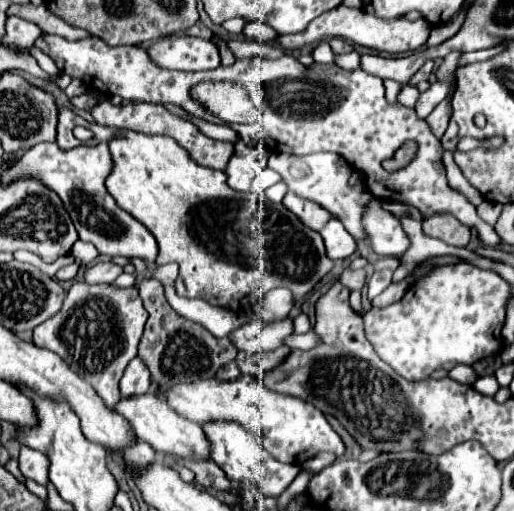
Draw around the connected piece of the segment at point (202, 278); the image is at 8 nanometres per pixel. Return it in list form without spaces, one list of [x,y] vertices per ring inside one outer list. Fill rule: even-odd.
[[[59,107],[59,125],[57,125],[57,145],[61,149],[73,149],[77,145],[81,145],[75,137],[73,137],[73,127],[75,125],[83,125],[87,129],[91,129],[95,133],[95,139],[89,141],[87,145],[93,145],[93,143],[107,143],[109,145],[109,151],[111,151],[111,161],[113,161],[113,167],[111,167],[111,173],[107,175],[105,179],[105,187],[107,191],[111,193],[111,197],[117,201],[117,205],[121,209],[125,209],[127,213],[131,213],[137,221],[141,221],[143,225],[147,225],[147,229],[155,235],[155,239],[159,241],[159,257],[157,257],[157,265],[167,265],[167,263],[177,263],[179,265],[179,275],[175,279],[175,291],[179,297],[187,297],[187,299],[205,299],[209,301],[211,305],[217,305],[217,307],[231,307],[231,309],[239,309],[239,303],[241,299],[261,299],[269,289],[275,289],[275,287],[287,287],[293,291],[295,295],[295,301],[301,299],[305,293],[309,293],[317,281],[327,275],[333,267],[333,261],[325,255],[325,247],[323,247],[323,239],[319,233],[307,229],[291,211],[287,211],[281,203],[271,203],[267,201],[265,195],[257,195],[257,193],[241,193],[241,191],[235,191],[227,185],[227,175],[225,171],[215,171],[215,169],[207,169],[207,167],[201,167],[197,165],[195,161],[191,161],[189,153],[171,137],[167,135],[145,135],[145,133],[137,133],[137,131],[131,131],[131,129],[117,129],[117,127],[103,127],[103,125],[97,125],[97,123],[89,123],[85,121],[83,117],[75,115],[71,109],[67,107]]]

